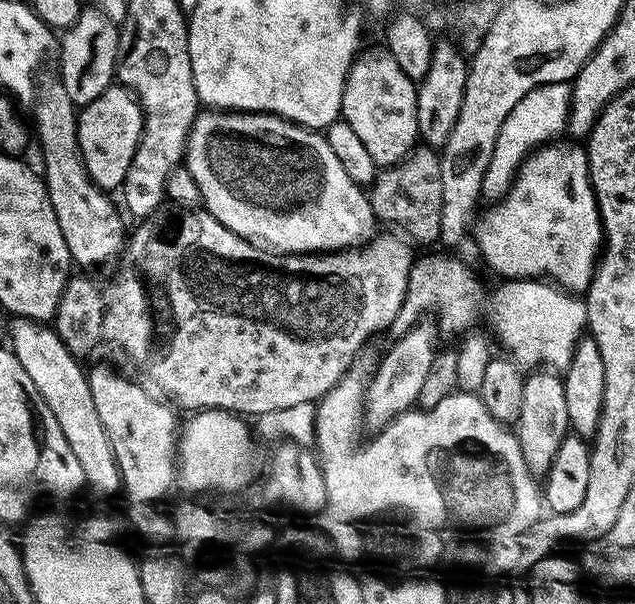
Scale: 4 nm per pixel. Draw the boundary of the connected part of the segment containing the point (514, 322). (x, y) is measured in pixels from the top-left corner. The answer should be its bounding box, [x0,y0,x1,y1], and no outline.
[392,254,588,372]

